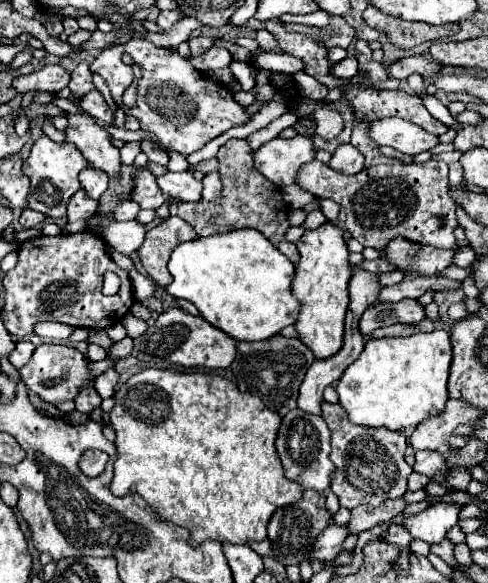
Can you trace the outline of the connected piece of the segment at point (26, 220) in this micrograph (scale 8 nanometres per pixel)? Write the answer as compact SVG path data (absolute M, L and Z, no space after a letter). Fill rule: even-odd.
M25 209L23 213L21 213L21 217L19 217L19 223L23 225L23 227L37 227L37 225L41 225L41 223L45 223L45 215L43 213L37 213L37 211L33 211L33 209Z

